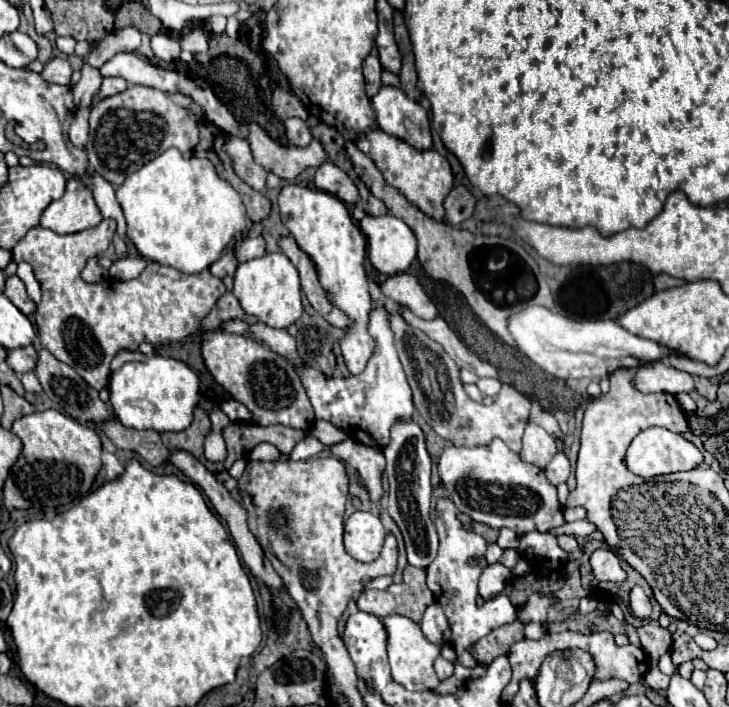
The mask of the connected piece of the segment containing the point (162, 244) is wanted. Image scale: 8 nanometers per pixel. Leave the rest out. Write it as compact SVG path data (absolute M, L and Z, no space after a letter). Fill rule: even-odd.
M169 148L133 172L119 188L117 202L127 220L127 236L145 260L197 274L217 262L233 238L247 230L245 206L235 188L217 176L205 158L185 158Z

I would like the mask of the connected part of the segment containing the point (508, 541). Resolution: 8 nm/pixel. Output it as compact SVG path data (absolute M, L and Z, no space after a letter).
M499 530L499 538L497 544L507 550L507 548L517 548L519 546L519 536L513 530Z

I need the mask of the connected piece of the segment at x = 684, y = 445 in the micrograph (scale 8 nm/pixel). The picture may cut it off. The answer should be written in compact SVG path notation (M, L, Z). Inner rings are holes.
M649 428L643 430L629 446L627 450L627 466L633 474L651 478L659 474L671 474L671 472L683 472L693 470L699 464L703 464L703 454L697 450L689 440L685 440L681 434L673 434L665 428Z

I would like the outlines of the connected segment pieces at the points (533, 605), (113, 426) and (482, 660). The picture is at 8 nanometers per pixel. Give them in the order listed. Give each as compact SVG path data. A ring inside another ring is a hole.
M535 592L535 594L529 596L529 602L517 612L517 616L523 624L527 624L527 622L545 622L547 620L547 610L555 602L557 602L557 598L553 594Z
M119 420L101 422L99 428L111 438L111 442L121 450L133 450L145 458L151 466L161 466L169 462L171 452L163 446L159 432L155 430L135 430L125 428Z
M519 620L507 624L507 626L501 626L499 630L493 630L489 634L489 638L477 642L477 648L475 648L475 658L479 664L491 664L497 656L505 654L509 650L511 644L523 640L523 624Z

